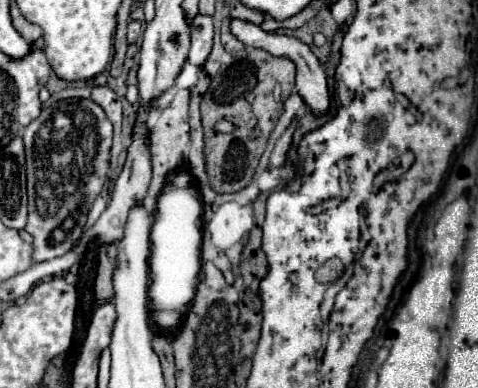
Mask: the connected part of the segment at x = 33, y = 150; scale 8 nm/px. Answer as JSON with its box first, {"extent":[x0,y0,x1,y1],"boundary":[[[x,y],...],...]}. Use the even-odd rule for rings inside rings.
{"extent":[25,99,113,263],"boundary":[[[63,99],[41,109],[41,115],[33,119],[25,131],[25,153],[27,153],[27,191],[29,191],[29,221],[25,231],[33,237],[33,263],[41,263],[67,253],[73,243],[81,237],[89,207],[101,191],[109,167],[113,127],[105,111],[91,103],[91,99]]]}

